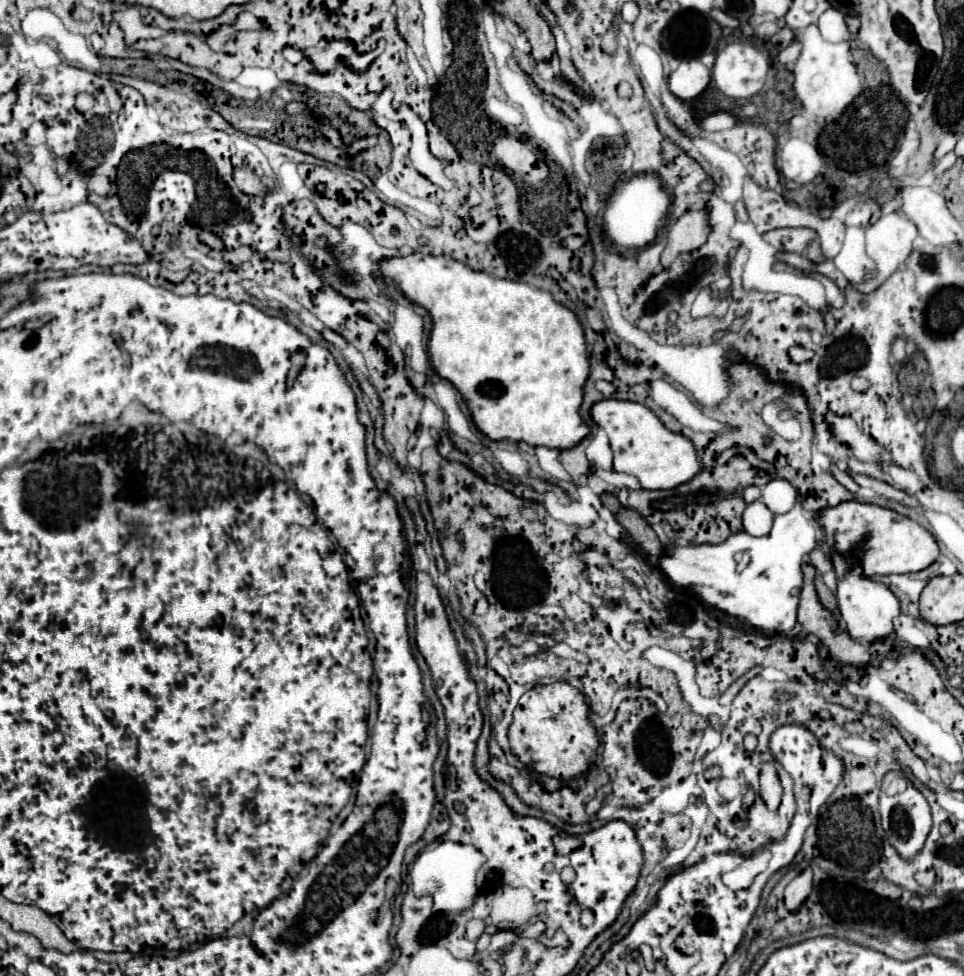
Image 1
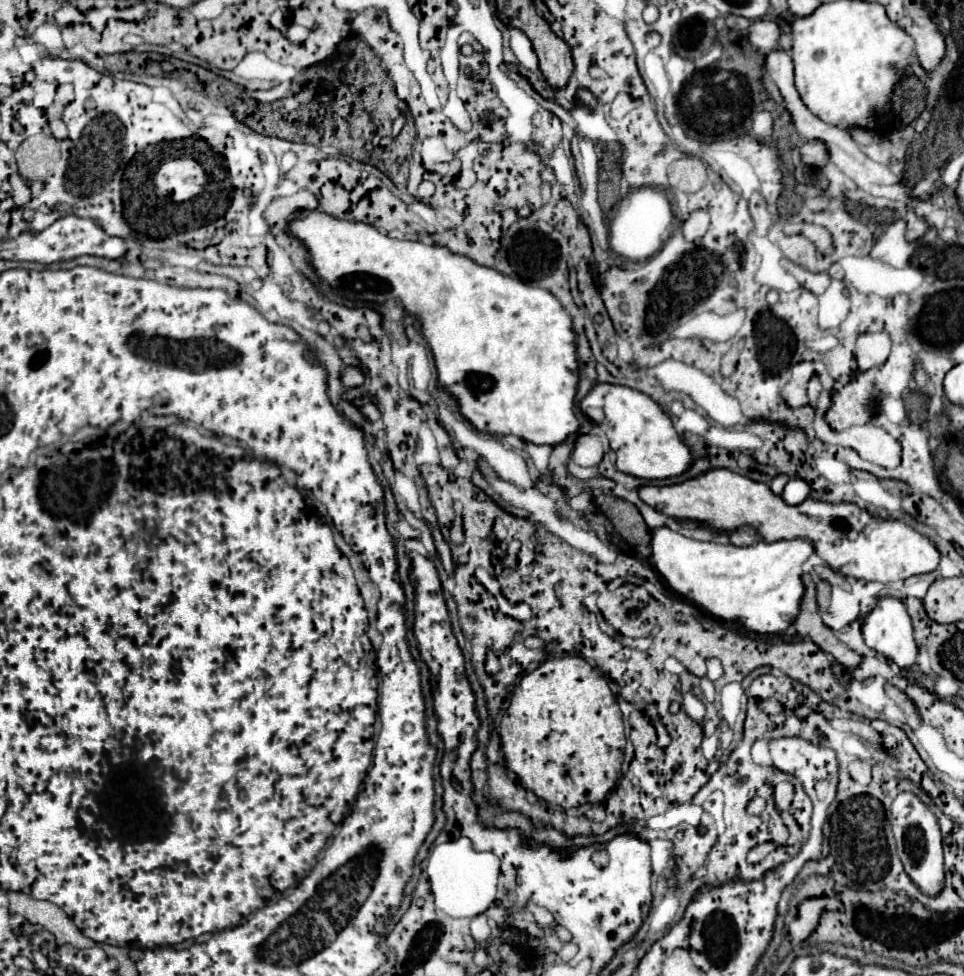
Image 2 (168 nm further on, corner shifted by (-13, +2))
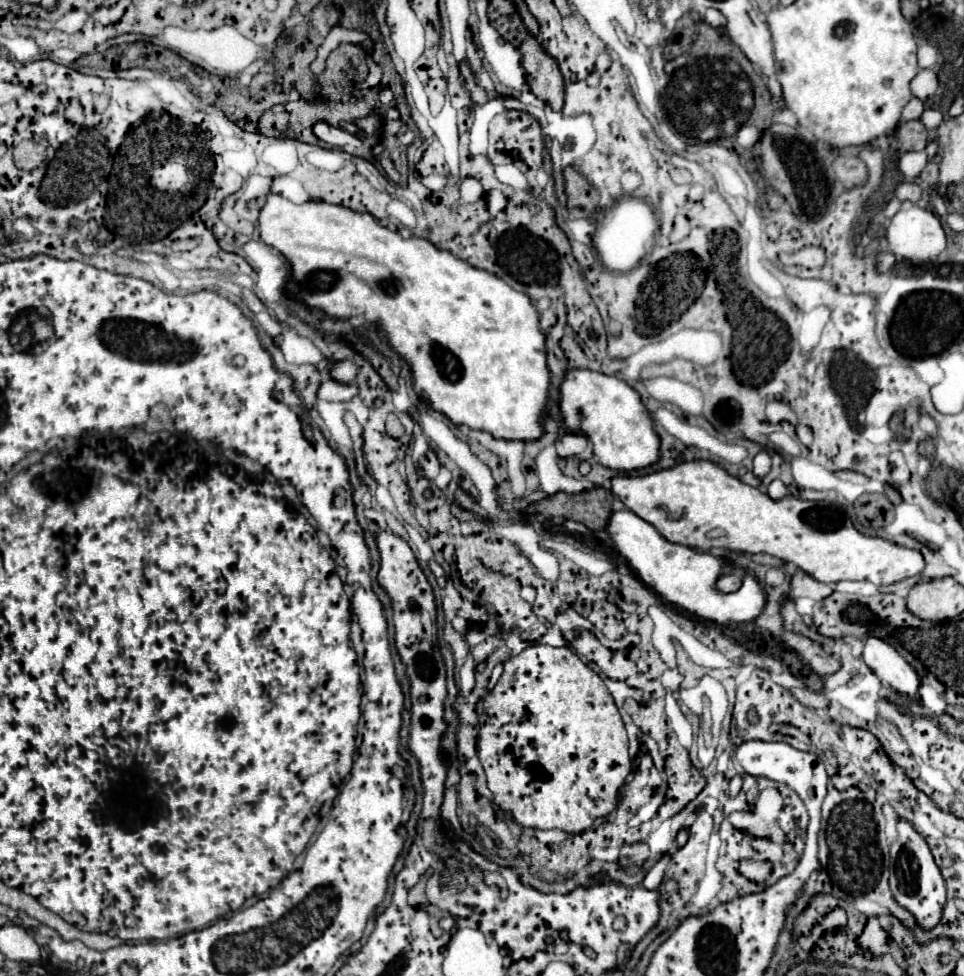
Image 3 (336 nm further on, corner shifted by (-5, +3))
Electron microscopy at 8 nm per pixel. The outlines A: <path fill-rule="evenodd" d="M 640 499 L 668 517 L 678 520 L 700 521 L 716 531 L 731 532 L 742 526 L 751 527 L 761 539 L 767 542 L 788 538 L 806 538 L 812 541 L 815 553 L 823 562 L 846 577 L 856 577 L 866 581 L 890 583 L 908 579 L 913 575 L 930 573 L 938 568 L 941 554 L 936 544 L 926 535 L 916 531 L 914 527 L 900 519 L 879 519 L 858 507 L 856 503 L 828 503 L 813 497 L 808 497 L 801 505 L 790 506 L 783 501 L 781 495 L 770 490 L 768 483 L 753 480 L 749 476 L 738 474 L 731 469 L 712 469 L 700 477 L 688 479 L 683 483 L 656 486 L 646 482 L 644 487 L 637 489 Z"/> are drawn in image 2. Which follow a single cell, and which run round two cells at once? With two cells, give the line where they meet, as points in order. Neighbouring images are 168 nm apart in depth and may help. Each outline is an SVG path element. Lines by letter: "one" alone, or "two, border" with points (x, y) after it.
A: one

